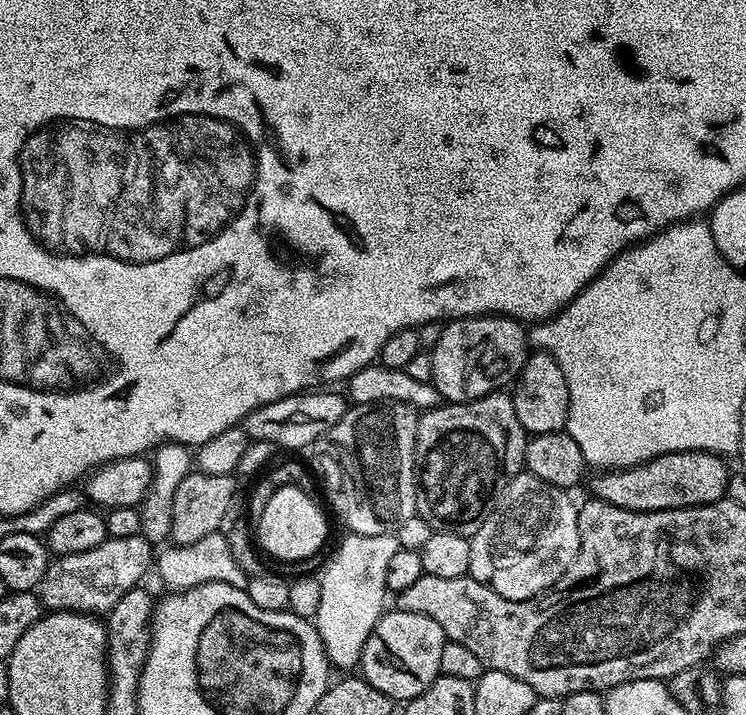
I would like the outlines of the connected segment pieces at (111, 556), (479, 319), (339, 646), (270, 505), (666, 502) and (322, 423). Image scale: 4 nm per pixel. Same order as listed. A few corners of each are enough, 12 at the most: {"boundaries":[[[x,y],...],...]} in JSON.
{"boundaries":[[[141,534],[53,559],[53,612],[106,614],[154,564]],[[510,316],[445,323],[432,385],[465,404],[507,389],[530,355]],[[393,533],[348,534],[318,579],[329,665],[355,669],[386,611]],[[286,486],[254,520],[276,560],[308,560],[328,536],[313,493]],[[667,452],[615,474],[591,495],[631,512],[725,499],[719,455]],[[305,390],[242,421],[252,440],[311,449],[346,414],[336,390]]]}

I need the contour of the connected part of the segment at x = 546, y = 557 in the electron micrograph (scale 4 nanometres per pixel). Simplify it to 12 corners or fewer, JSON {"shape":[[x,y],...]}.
{"shape":[[521,470],[471,536],[468,575],[507,600],[554,586],[578,504]]}

